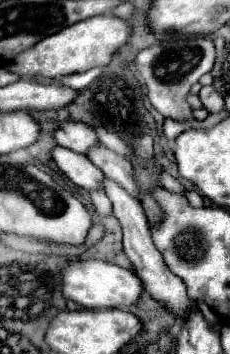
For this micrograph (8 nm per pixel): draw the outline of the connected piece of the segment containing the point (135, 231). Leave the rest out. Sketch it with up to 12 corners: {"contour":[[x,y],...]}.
{"contour":[[104,178],[136,274],[174,316],[194,308],[156,250],[142,204]]}

